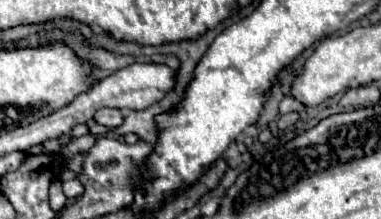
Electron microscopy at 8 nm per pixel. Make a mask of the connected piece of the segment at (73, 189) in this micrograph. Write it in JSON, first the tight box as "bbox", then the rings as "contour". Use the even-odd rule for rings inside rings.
{"bbox":[63,178,83,198],"contour":[[[73,178],[73,180],[67,180],[67,182],[63,182],[63,192],[65,192],[65,196],[67,198],[79,198],[81,194],[83,194],[83,184],[81,184],[81,180],[79,178]]]}

